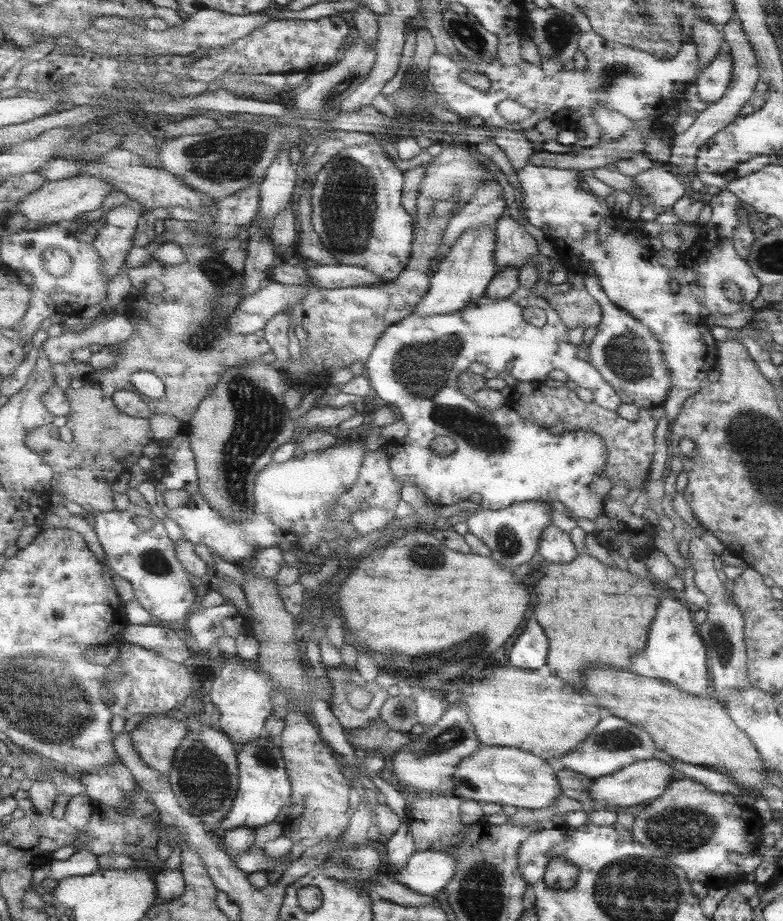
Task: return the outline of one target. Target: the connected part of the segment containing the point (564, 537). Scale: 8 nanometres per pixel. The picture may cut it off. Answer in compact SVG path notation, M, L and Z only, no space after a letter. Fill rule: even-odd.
M551 526L543 536L543 548L539 548L539 562L547 564L569 564L577 558L577 550L567 532Z

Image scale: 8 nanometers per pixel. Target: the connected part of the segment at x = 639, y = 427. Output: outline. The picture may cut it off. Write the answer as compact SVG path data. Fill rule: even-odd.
M517 380L517 384L511 390L511 398L509 398L511 406L515 410L519 410L519 414L523 414L523 418L539 422L541 426L555 426L559 420L563 422L567 432L575 432L575 430L591 430L595 434L599 434L603 438L603 442L607 442L607 452L609 452L609 460L607 460L607 478L613 478L613 486L619 480L625 480L629 484L631 490L637 490L643 486L643 490L647 490L647 484L651 484L651 464L653 464L653 456L655 456L655 428L657 422L651 416L651 410L641 408L641 418L637 422L629 422L625 418L621 418L617 412L609 412L601 406L597 406L595 402L583 402L579 398L579 394L575 390L565 388L549 388L545 384L545 380L531 380L531 382L521 382Z

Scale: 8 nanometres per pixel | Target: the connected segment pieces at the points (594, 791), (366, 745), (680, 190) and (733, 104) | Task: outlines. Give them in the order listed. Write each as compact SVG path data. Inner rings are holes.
M643 760L643 762L635 762L611 776L603 776L593 780L591 784L591 798L597 804L597 808L607 808L607 806L617 806L617 808L631 808L631 806L647 806L649 802L661 798L667 790L667 786L673 782L671 778L673 768L663 762L663 760Z
M377 720L373 724L369 724L367 728L361 730L353 730L353 744L357 748L367 750L367 754L371 750L383 750L387 754L387 766L383 770L383 780L387 780L389 784L397 786L399 790L405 792L405 788L401 786L401 782L397 780L397 776L393 774L393 758L395 754L401 750L401 746L405 746L407 742L411 742L413 736L411 734L403 734L403 732L395 732L391 728L387 728L385 722Z
M655 164L655 168L635 176L635 180L639 182L639 188L653 200L653 208L657 210L657 214L675 210L675 204L681 198L687 198L689 192L685 180L681 180L663 164Z
M733 12L733 16L731 16L731 20L727 22L727 26L723 26L723 32L725 32L725 36L727 36L727 42L725 42L725 44L727 44L729 52L735 56L735 74L733 74L733 80L731 80L731 84L729 84L729 88L727 88L727 96L725 96L723 100L715 102L715 104L709 104L707 110L699 114L699 118L695 120L695 124L693 124L687 132L677 134L675 140L673 140L673 144L675 144L675 146L673 146L673 156L671 156L671 160L669 160L667 166L677 168L677 170L681 170L681 172L685 172L685 174L697 174L697 172L699 172L699 170L697 170L697 160L699 160L701 148L703 148L711 138L715 138L719 132L723 132L723 130L739 116L741 108L743 108L743 106L747 104L747 100L755 94L753 90L755 90L755 84L757 84L757 80L759 80L759 54L755 52L749 36L747 36L747 32L745 32L745 28L743 28L743 22L741 22L741 18L739 18L735 12Z

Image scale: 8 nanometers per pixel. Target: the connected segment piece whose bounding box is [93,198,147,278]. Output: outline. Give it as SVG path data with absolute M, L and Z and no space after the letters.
M129 198L129 204L105 212L107 224L97 232L93 244L103 256L105 270L111 278L117 276L119 270L123 270L123 266L127 266L125 260L131 256L131 250L135 248L139 222L145 214L147 210L143 210L143 206L133 198Z

